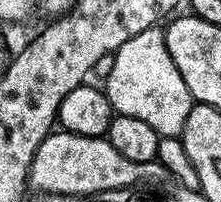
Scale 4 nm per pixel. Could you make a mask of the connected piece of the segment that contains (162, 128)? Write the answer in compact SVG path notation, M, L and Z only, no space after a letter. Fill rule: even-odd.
M156 25L145 29L145 33L137 33L137 37L129 37L121 49L110 56L111 68L107 71L107 84L104 91L112 110L118 115L140 118L157 130L160 138L178 138L184 129L185 118L194 107L194 99L189 93L189 85L185 85L181 73L177 73L177 65L173 65L173 57L169 57L169 45L165 45L164 28Z

